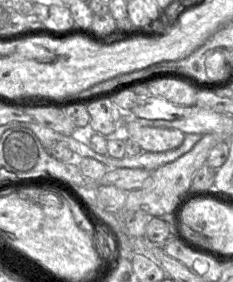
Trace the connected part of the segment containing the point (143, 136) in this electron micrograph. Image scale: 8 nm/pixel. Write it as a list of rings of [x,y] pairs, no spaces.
[[[128,123],[127,130],[130,136],[138,142],[143,151],[165,152],[179,147],[185,133],[176,128],[151,127],[138,123]]]

